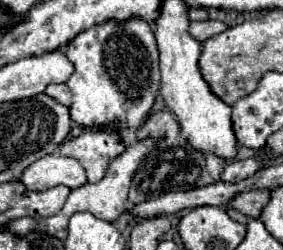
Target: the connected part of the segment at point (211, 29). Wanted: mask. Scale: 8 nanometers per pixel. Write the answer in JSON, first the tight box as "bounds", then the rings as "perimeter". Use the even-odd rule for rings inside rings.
{"bounds":[188,21,226,43],"perimeter":[[[190,21],[190,27],[188,27],[188,33],[200,43],[204,43],[206,39],[222,31],[226,31],[226,25],[222,21]]]}

